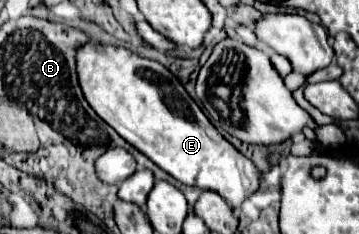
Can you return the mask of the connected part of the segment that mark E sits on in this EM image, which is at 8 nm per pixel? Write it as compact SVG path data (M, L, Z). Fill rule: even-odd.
M87 43L77 51L77 73L79 73L83 95L87 97L89 105L95 109L95 113L107 125L111 125L127 143L131 143L145 157L149 157L157 167L161 167L165 173L169 173L183 185L215 191L233 209L239 209L243 205L243 201L259 189L261 171L257 169L257 165L251 159L247 159L245 155L241 155L213 127L213 123L205 117L205 113L199 109L199 105L189 97L189 93L185 91L181 81L161 63L143 59L125 47Z

